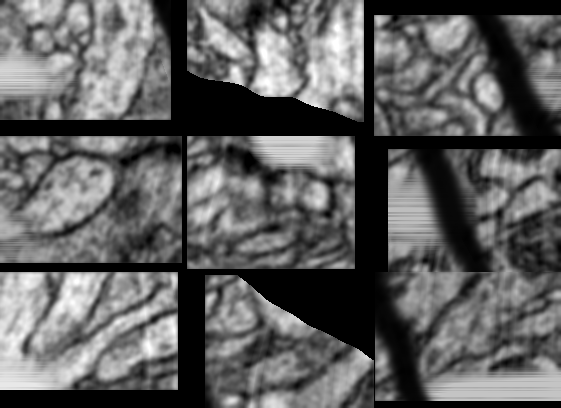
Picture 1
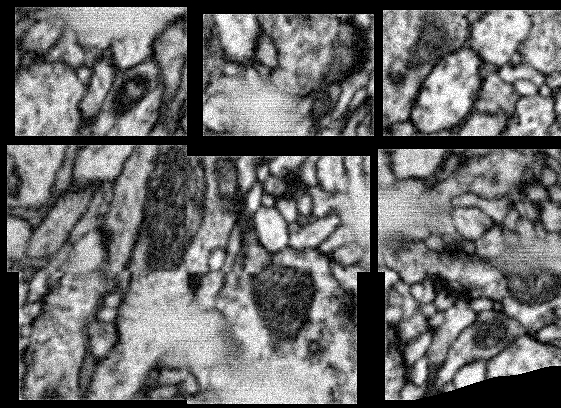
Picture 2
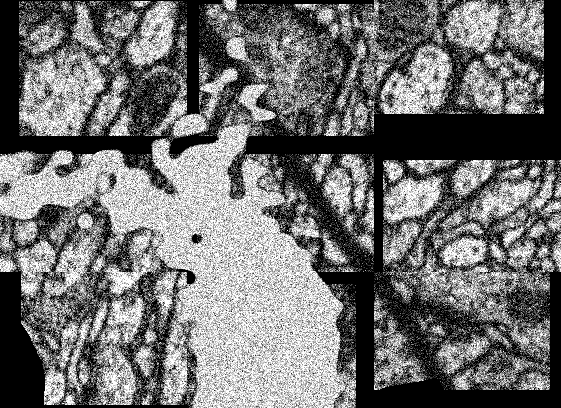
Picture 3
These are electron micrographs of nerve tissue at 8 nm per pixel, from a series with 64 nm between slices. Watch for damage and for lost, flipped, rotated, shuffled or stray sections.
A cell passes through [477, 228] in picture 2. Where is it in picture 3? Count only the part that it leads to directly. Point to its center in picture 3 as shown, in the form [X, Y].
[468, 250]

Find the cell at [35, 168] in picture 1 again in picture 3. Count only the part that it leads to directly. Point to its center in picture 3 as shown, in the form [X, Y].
[479, 92]

